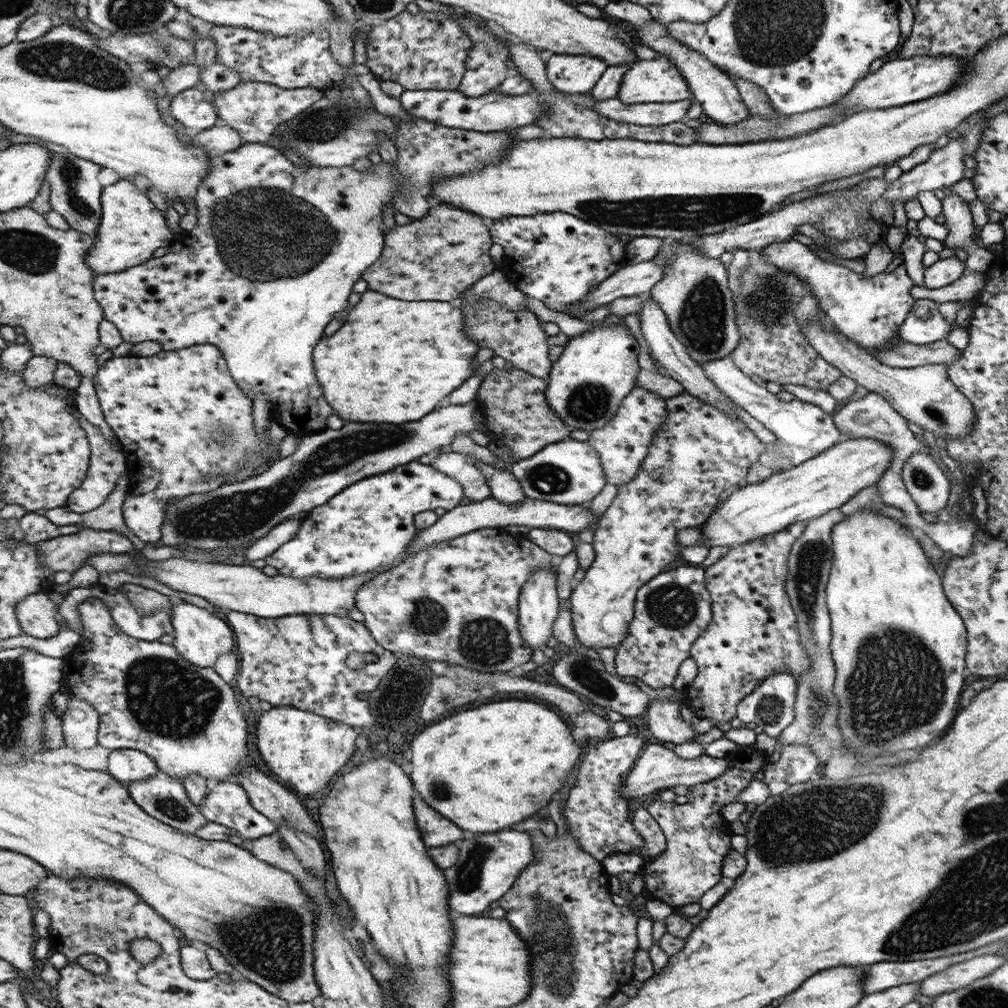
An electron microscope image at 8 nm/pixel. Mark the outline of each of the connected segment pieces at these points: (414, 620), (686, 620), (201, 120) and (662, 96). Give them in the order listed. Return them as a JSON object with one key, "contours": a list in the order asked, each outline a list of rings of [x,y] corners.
{"contours":[[[[503,527],[481,528],[465,535],[457,536],[450,540],[443,540],[441,543],[426,547],[417,554],[405,556],[394,568],[373,576],[362,584],[356,594],[356,606],[364,614],[363,623],[368,626],[369,631],[376,638],[377,644],[390,652],[398,652],[404,655],[412,655],[424,661],[446,662],[450,665],[458,665],[464,669],[470,669],[482,673],[508,673],[508,670],[526,664],[532,658],[533,652],[525,645],[522,638],[518,619],[520,618],[520,594],[524,584],[533,576],[533,572],[542,567],[550,567],[557,575],[557,557],[553,553],[546,552],[541,546],[534,544],[527,535],[511,533]]],[[[680,566],[661,572],[640,588],[629,632],[616,646],[616,675],[636,677],[652,689],[673,687],[680,664],[690,658],[690,648],[713,620],[713,601],[704,588],[702,566]]],[[[198,87],[179,92],[172,98],[169,106],[169,114],[189,131],[208,131],[218,120],[216,111],[210,102],[204,100],[204,94]]],[[[657,54],[650,60],[639,60],[630,66],[622,79],[621,91],[616,96],[628,104],[640,104],[649,102],[678,102],[692,97],[689,83],[678,70],[677,65],[666,55]]]]}

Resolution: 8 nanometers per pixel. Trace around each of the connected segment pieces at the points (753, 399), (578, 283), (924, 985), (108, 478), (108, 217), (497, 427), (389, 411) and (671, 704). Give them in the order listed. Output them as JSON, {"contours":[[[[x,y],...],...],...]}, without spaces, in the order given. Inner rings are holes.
{"contours":[[[[730,357],[722,360],[701,362],[701,367],[710,376],[713,383],[721,389],[740,408],[749,412],[750,416],[764,424],[772,434],[776,435],[777,442],[790,450],[791,463],[802,464],[809,458],[832,448],[844,441],[844,436],[834,424],[833,417],[822,408],[795,398],[790,402],[780,401],[776,394],[772,394],[765,386],[752,381],[744,374]]],[[[550,212],[534,216],[509,216],[488,223],[493,244],[504,248],[501,268],[515,287],[528,296],[540,300],[548,309],[562,312],[581,320],[581,316],[592,311],[584,307],[587,297],[610,275],[628,266],[626,247],[633,240],[628,235],[616,235],[590,221],[582,220],[566,212]]],[[[994,954],[963,960],[922,980],[920,982],[920,993],[927,998],[933,998],[943,992],[952,992],[964,988],[975,980],[988,976],[1006,961],[1006,958],[994,956]]],[[[74,399],[69,400],[69,408],[77,416],[77,419],[81,421],[82,428],[86,429],[89,444],[92,446],[88,474],[81,486],[69,496],[69,500],[65,504],[65,506],[72,512],[82,514],[94,511],[98,507],[102,506],[102,504],[106,503],[109,495],[116,490],[116,486],[118,484],[118,480],[122,476],[122,472],[126,470],[127,458],[124,458],[124,454],[120,454],[120,451],[114,452],[114,450],[110,448],[110,443],[108,443],[108,440],[102,436],[102,433],[81,415],[81,411],[74,403]]],[[[121,179],[106,187],[106,193],[102,196],[102,214],[96,239],[87,255],[94,274],[105,275],[137,267],[150,260],[156,248],[170,247],[176,240],[176,236],[170,234],[162,212],[156,210],[150,198],[128,180]]],[[[513,368],[512,370],[492,369],[480,385],[477,398],[485,404],[486,434],[494,442],[505,444],[513,452],[513,463],[530,458],[547,445],[561,442],[571,435],[569,425],[550,408],[545,392],[549,381],[542,377]]],[[[367,290],[361,294],[360,302],[350,310],[344,326],[330,338],[322,340],[322,344],[318,343],[313,352],[314,364],[318,364],[318,382],[322,386],[322,390],[326,392],[326,400],[330,400],[330,404],[334,404],[334,410],[340,418],[344,420],[352,420],[352,422],[392,422],[392,424],[402,424],[402,422],[412,422],[412,420],[420,420],[422,416],[426,416],[428,412],[432,412],[440,400],[444,400],[452,390],[456,390],[460,384],[464,384],[474,370],[476,343],[468,338],[468,334],[464,332],[464,312],[454,308],[450,302],[439,302],[436,300],[424,300],[424,302],[406,302],[406,300],[397,300],[387,296],[380,291]]],[[[655,699],[649,704],[649,710],[644,713],[645,723],[648,729],[648,735],[652,741],[659,743],[672,742],[675,745],[681,745],[695,741],[694,738],[699,735],[694,732],[692,724],[685,722],[680,714],[680,705],[682,701],[676,699]]]]}

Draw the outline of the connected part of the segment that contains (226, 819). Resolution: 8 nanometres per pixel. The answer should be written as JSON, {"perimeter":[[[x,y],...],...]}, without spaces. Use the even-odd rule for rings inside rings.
{"perimeter":[[[232,780],[217,781],[198,807],[209,821],[236,830],[244,840],[256,840],[277,832],[277,824],[258,812],[246,790]]]}

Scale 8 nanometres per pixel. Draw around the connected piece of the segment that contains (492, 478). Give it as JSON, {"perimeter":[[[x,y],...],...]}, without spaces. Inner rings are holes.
{"perimeter":[[[483,461],[477,462],[485,479],[488,480],[491,488],[491,497],[500,500],[504,504],[521,502],[527,498],[525,489],[522,488],[521,481],[510,471],[494,467]]]}

